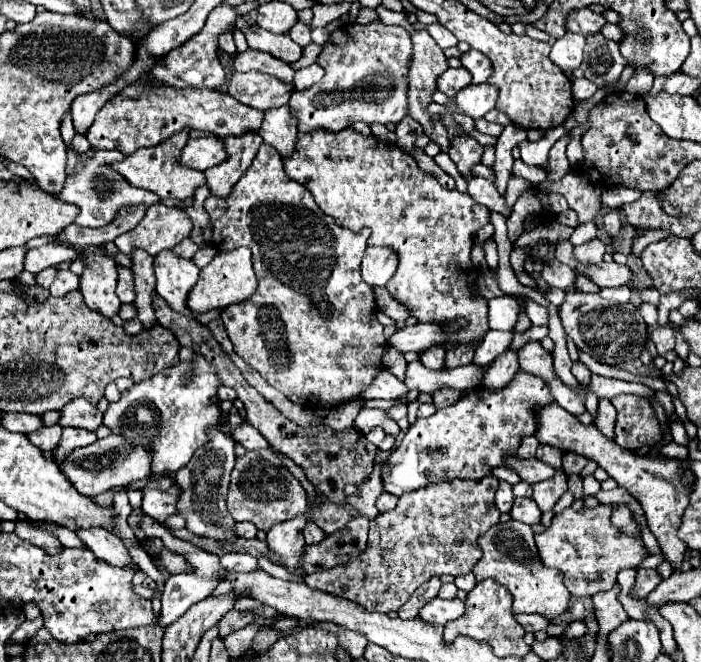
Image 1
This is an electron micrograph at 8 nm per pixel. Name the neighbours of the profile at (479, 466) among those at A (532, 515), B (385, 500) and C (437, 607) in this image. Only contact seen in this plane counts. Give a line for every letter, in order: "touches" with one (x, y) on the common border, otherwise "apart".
A: apart
B: touches (391, 494)
C: apart

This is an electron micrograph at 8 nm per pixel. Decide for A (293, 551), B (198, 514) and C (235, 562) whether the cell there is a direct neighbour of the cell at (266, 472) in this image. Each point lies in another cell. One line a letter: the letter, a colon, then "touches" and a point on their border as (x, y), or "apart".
A: touches (285, 520)
B: touches (227, 491)
C: apart

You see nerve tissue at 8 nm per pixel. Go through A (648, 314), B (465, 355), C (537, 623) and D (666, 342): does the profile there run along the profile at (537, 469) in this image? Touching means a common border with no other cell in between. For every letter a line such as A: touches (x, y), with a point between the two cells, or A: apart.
A: apart
B: apart
C: apart
D: apart

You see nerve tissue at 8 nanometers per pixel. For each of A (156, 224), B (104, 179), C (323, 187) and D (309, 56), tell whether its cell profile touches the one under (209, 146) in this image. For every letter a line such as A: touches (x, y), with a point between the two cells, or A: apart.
A: apart
B: apart
C: apart
D: apart

